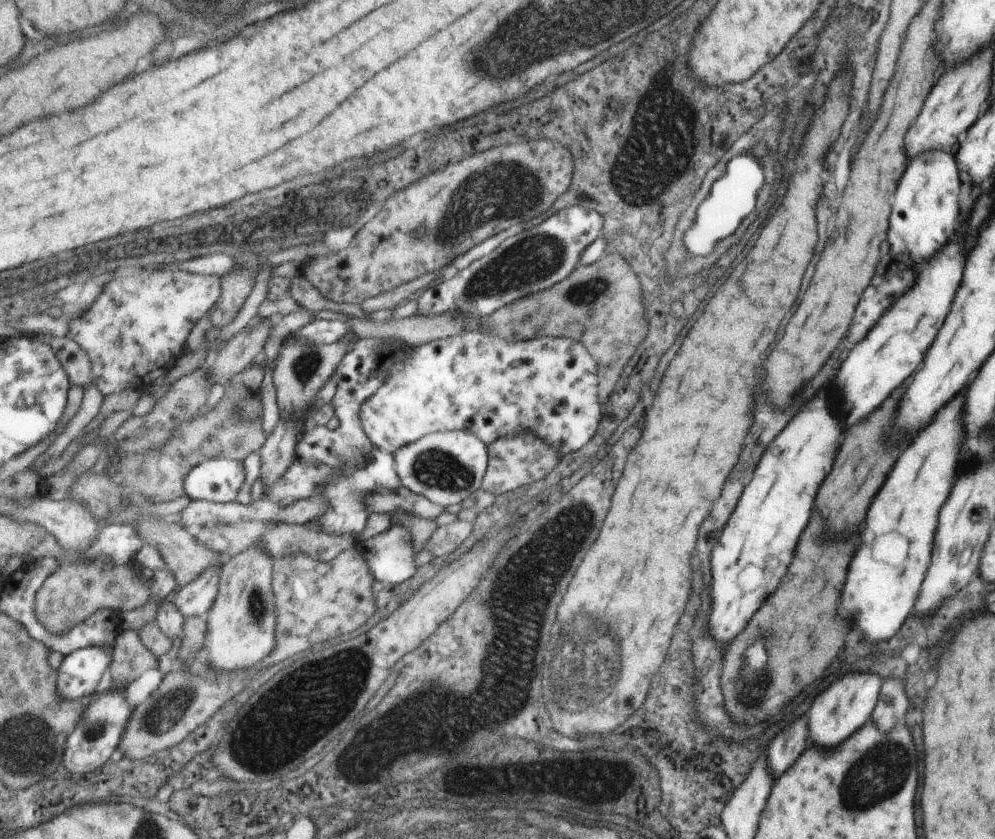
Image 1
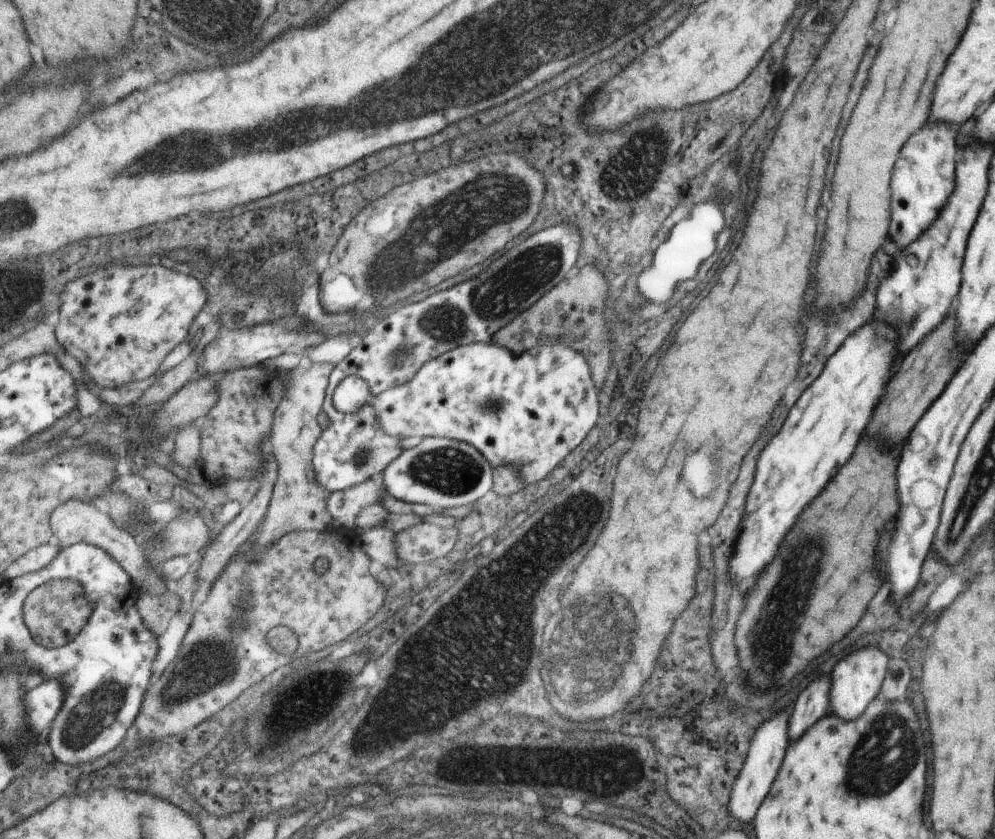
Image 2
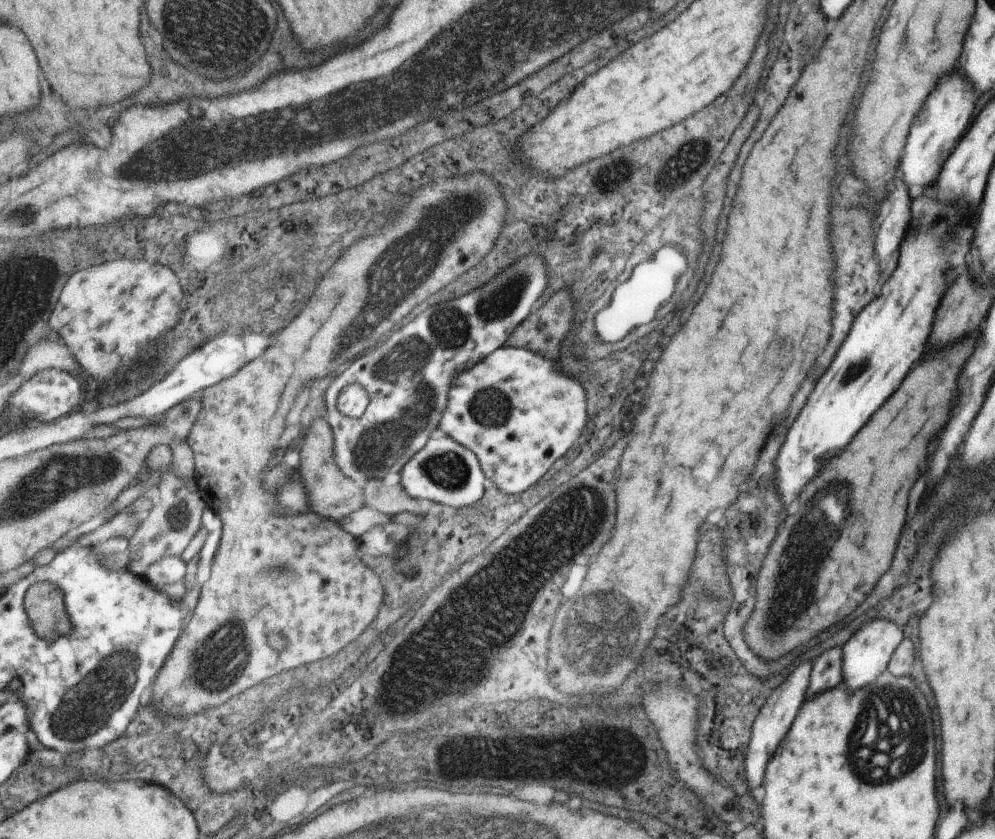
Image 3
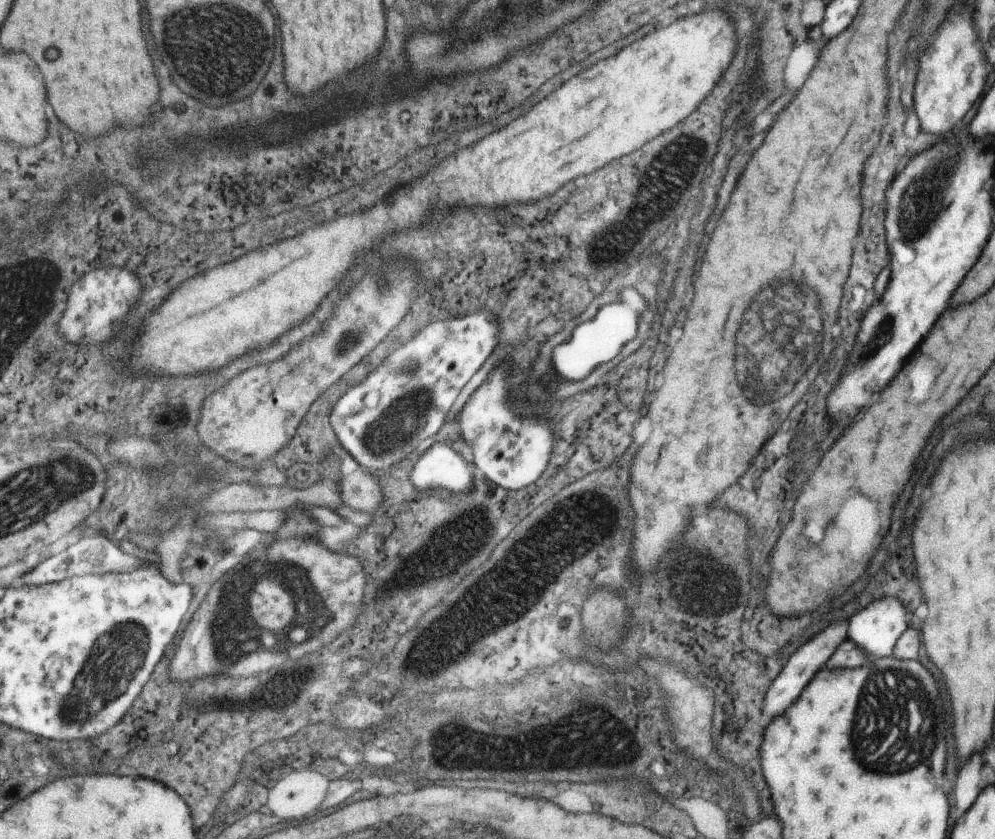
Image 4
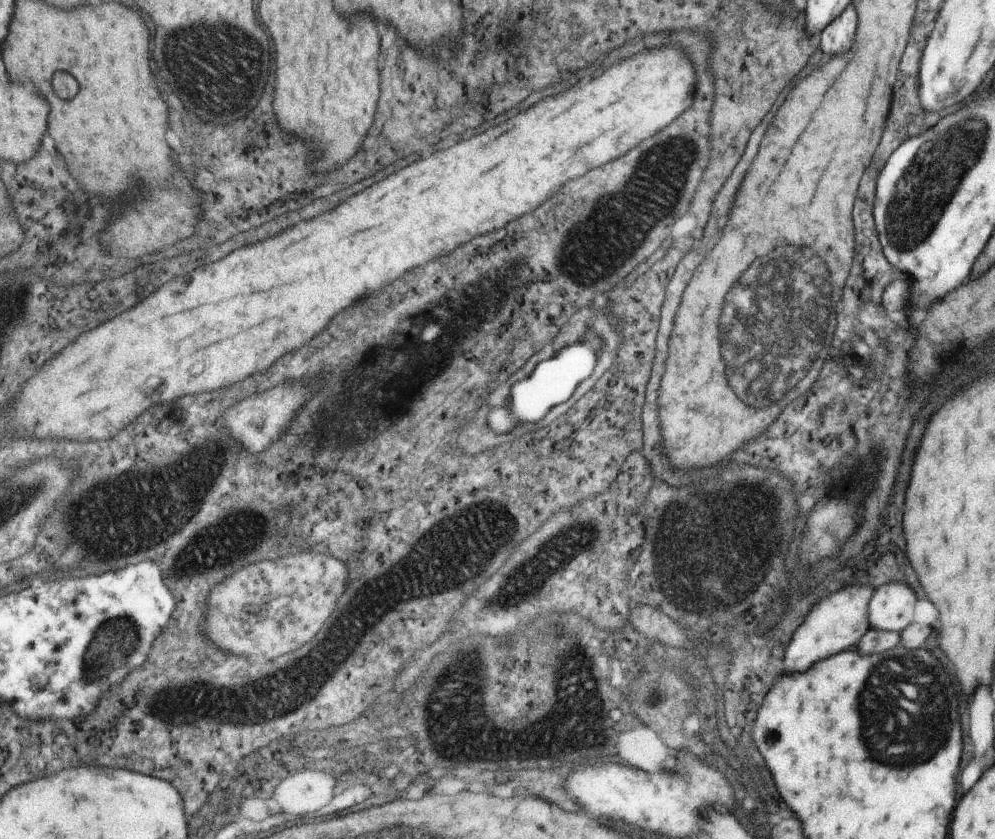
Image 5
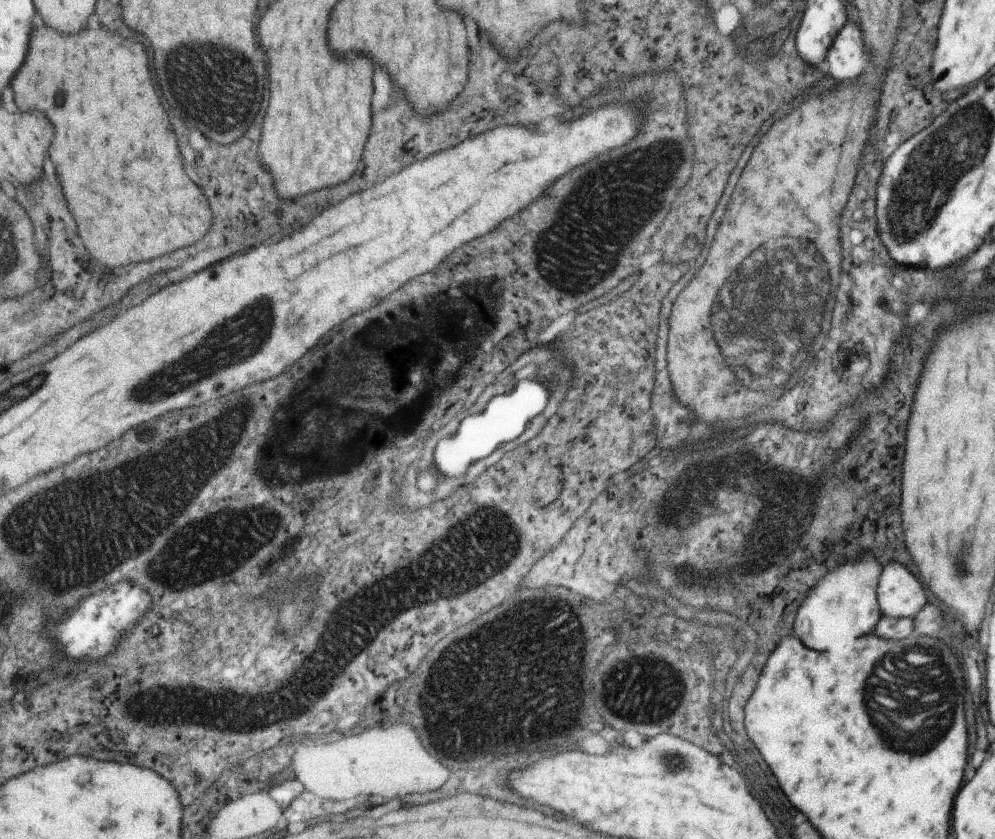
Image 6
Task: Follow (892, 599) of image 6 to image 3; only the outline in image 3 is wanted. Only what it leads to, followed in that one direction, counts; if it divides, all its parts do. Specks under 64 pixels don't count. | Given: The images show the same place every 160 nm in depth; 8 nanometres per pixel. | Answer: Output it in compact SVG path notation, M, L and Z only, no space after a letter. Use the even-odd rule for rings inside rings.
M874 618L859 626L847 640L840 644L842 650L842 680L849 690L857 690L873 682L877 675L880 675L888 663L891 656L895 654L896 648L901 643L901 628L895 626L893 622L885 618Z

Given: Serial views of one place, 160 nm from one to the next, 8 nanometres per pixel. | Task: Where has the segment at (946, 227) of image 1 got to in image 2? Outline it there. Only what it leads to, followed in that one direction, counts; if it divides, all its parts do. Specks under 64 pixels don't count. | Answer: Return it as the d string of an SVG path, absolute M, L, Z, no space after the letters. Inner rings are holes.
M933 122L925 124L909 144L905 144L905 152L901 152L901 160L897 160L897 172L893 172L893 224L889 224L889 238L897 244L897 248L905 248L911 240L915 240L925 226L933 222L937 212L943 206L943 196L947 198L953 188L953 170L955 168L955 126Z

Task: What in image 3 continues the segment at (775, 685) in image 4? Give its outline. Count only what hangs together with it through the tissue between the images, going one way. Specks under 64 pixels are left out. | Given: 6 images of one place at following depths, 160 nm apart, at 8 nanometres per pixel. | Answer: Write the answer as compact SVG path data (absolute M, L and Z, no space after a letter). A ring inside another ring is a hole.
M803 661L792 672L781 681L772 693L765 699L763 706L757 711L752 722L750 737L748 740L748 749L745 756L745 778L750 789L761 787L764 768L769 757L774 753L780 738L786 733L787 726L791 726L791 720L795 718L799 705L806 698L808 684L810 679L810 670L813 661Z

